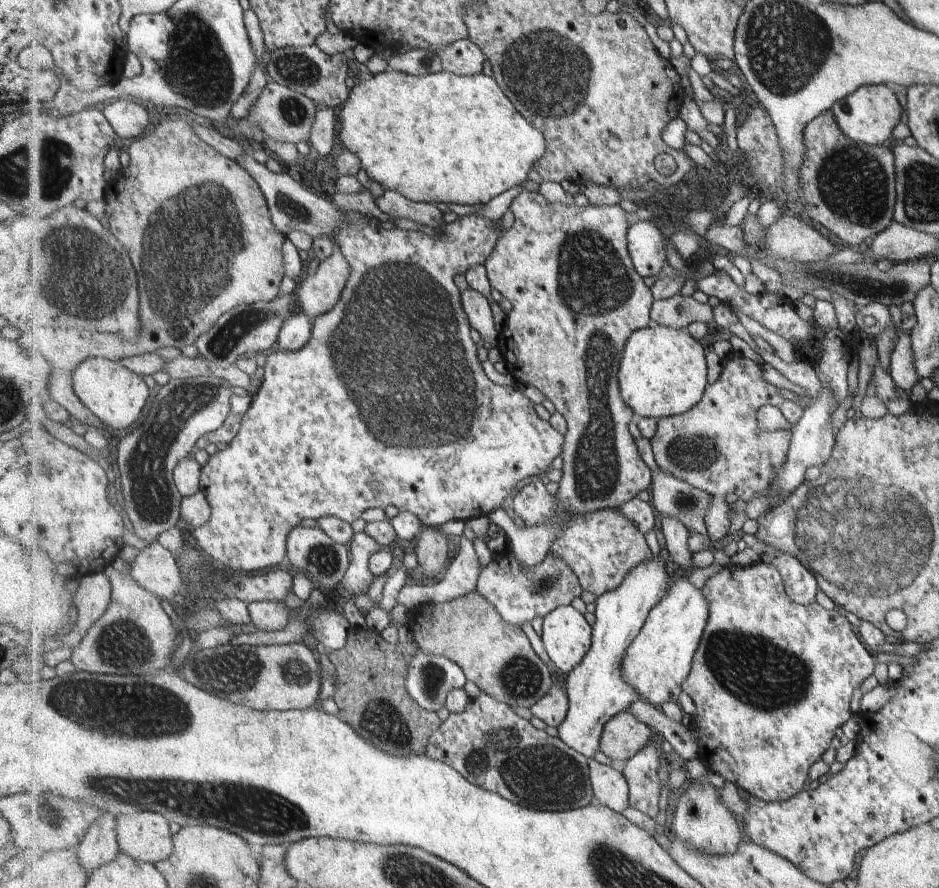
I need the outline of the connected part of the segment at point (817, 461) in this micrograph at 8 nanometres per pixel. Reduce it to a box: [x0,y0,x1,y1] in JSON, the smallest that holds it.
[747,372,836,521]

